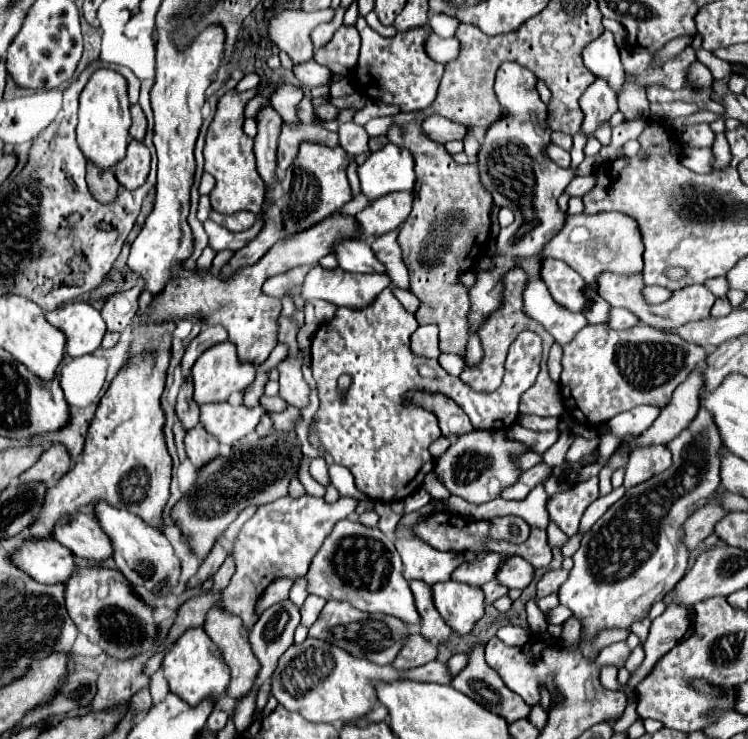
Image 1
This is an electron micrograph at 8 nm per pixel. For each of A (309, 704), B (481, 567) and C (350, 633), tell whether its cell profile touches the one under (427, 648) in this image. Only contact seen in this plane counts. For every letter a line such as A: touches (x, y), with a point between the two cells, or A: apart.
A: touches (411, 668)
B: apart
C: touches (401, 647)

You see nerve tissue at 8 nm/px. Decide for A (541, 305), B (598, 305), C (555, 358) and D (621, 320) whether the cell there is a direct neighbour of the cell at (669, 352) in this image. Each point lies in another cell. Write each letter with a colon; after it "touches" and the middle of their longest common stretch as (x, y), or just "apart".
A: touches (575, 336)
B: touches (597, 323)
C: touches (561, 365)
D: touches (622, 330)

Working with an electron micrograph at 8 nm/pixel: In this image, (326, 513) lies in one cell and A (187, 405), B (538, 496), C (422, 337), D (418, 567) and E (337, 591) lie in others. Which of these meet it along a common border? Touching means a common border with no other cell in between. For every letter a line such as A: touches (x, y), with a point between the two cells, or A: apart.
A: apart
B: apart
C: apart
D: apart
E: touches (324, 541)

